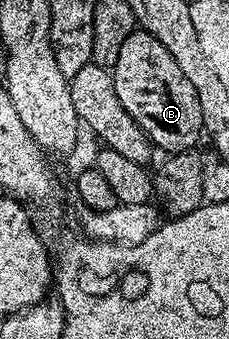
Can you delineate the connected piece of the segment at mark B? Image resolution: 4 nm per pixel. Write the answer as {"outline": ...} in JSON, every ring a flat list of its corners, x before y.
{"outline":[[137,30,125,38,113,75,121,106,125,106,129,118,145,130,156,149,164,148,164,153,174,154,192,151,198,145,195,143,204,135,204,130,197,90,193,90,193,82,181,74,181,66,173,62,173,54,169,54,153,34]]}

